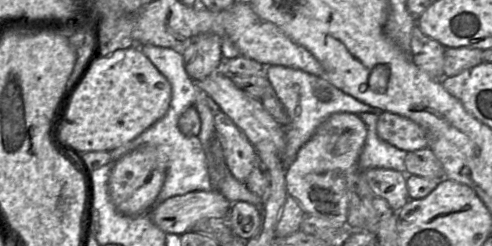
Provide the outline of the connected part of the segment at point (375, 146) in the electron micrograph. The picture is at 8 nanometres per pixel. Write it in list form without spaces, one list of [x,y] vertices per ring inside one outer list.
[[[367,111],[359,114],[367,125],[368,134],[357,168],[360,170],[387,168],[405,173],[405,158],[408,152],[393,146],[378,136],[378,113]]]

